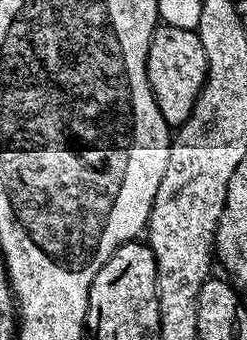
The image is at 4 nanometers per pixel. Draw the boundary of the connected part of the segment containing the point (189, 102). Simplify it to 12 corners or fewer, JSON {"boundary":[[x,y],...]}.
{"boundary":[[157,24],[146,75],[164,122],[183,125],[208,77],[195,29]]}

